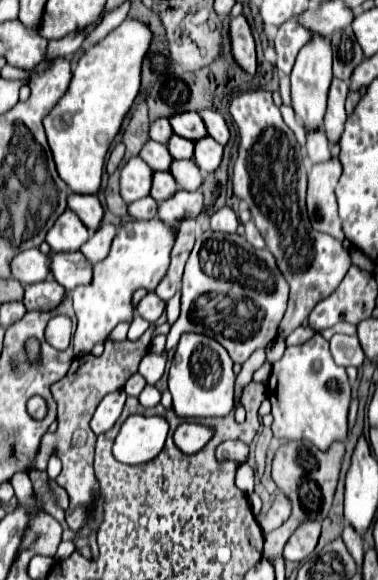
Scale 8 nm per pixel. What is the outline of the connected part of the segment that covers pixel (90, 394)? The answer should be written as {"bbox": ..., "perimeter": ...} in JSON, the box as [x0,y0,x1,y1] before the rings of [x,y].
{"bbox":[32,326,154,532],"perimeter":[[[150,326],[150,330],[146,330],[134,342],[130,342],[130,340],[122,340],[122,342],[106,340],[102,356],[96,358],[92,354],[86,354],[86,356],[74,358],[68,374],[60,382],[52,384],[52,396],[58,404],[58,430],[56,430],[56,434],[44,434],[44,438],[40,442],[38,456],[34,458],[32,466],[34,466],[34,470],[46,470],[46,458],[52,454],[52,450],[58,452],[58,456],[62,460],[62,472],[56,478],[56,484],[60,484],[70,496],[70,508],[66,512],[66,522],[74,532],[78,532],[86,524],[88,506],[92,504],[94,490],[98,490],[96,480],[94,480],[96,476],[92,470],[96,436],[90,430],[88,422],[90,422],[96,406],[100,404],[100,400],[106,394],[124,388],[126,380],[138,372],[138,364],[140,364],[142,356],[148,352],[152,334],[154,334],[154,328]]]}

